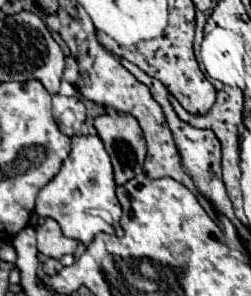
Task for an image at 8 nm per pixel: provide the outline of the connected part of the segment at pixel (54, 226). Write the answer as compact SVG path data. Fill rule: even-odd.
M46 218L44 224L38 228L38 250L44 256L60 260L64 254L74 254L76 248L78 248L78 242L66 238L56 220Z

